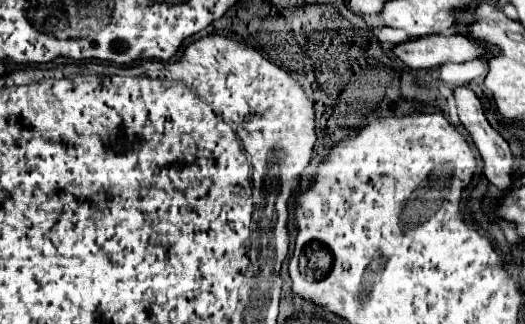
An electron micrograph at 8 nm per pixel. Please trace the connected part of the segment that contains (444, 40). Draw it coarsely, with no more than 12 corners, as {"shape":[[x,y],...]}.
{"shape":[[464,34],[422,36],[392,52],[410,70],[486,54]]}

